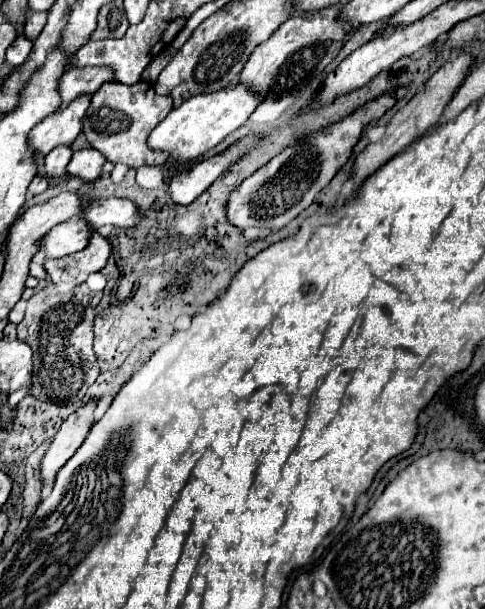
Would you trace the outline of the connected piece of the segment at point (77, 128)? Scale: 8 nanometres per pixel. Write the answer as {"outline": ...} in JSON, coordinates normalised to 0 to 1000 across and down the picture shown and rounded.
{"outline":[[[188,156],[159,159],[130,182],[118,182],[72,205],[60,218],[60,235],[76,251],[97,255],[118,238],[146,238],[155,225],[167,218],[167,195],[184,179]]]}

